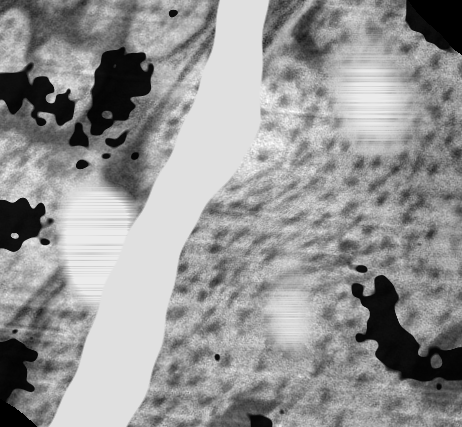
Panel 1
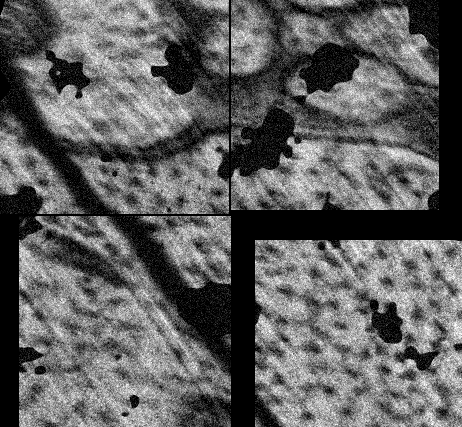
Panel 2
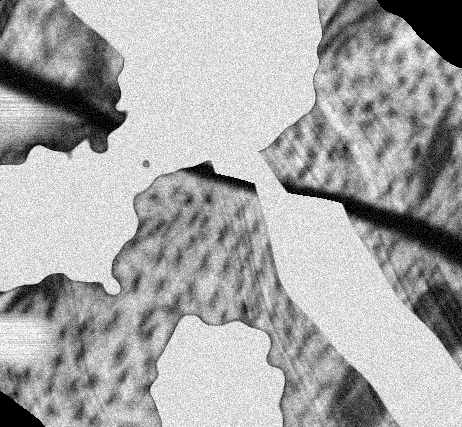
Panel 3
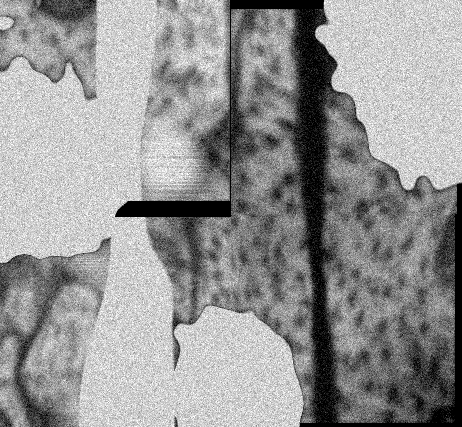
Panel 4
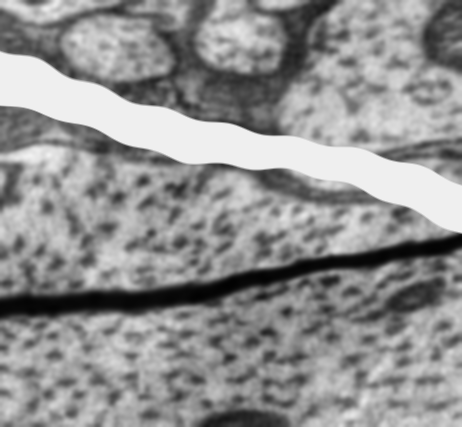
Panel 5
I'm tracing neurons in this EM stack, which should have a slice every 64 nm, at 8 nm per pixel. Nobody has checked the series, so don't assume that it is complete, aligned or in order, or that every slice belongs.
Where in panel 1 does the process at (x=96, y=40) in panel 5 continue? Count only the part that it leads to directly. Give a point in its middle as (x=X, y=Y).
(x=174, y=2)

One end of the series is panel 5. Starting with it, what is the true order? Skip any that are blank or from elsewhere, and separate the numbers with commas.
5, 2, 3, 1, 4

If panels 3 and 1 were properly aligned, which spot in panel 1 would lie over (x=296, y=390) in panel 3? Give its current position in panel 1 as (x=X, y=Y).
(x=435, y=295)

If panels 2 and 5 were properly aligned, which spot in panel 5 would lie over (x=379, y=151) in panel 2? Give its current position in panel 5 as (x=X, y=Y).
(x=64, y=151)

